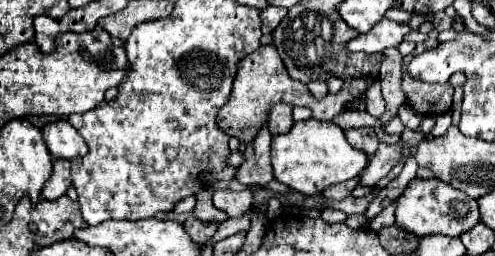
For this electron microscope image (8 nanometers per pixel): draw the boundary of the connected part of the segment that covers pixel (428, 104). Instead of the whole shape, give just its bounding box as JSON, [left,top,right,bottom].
[402,75,454,115]

